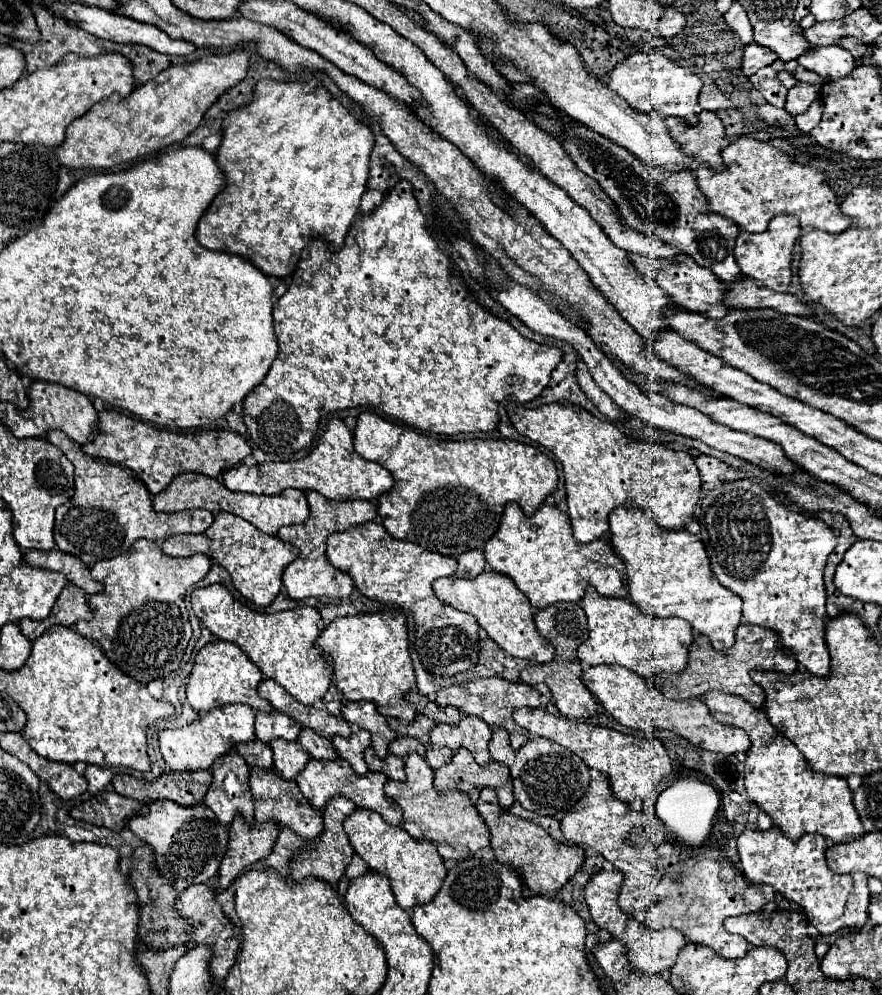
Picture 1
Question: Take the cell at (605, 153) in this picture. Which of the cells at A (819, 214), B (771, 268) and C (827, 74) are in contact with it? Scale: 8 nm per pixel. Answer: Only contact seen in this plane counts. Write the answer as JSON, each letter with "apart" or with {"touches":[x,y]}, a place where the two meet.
{"A":{"touches":[712,210]},"B":{"touches":[734,255]},"C":"apart"}

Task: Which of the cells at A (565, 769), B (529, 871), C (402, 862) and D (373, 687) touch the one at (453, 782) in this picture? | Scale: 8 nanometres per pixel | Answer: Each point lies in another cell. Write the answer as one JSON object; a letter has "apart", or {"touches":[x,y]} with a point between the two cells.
{"A":{"touches":[509,774]},"B":{"touches":[497,796]},"C":"apart","D":"apart"}

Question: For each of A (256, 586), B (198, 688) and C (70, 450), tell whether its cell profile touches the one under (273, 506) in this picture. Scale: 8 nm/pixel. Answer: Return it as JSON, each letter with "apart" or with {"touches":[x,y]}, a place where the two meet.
{"A":{"touches":[247,522]},"B":"apart","C":{"touches":[180,510]}}

